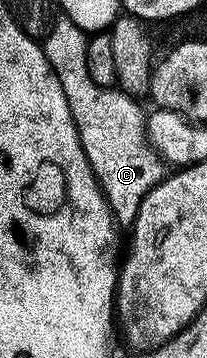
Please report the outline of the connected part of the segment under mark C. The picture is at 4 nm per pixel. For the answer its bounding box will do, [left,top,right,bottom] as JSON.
[42,18,166,230]

